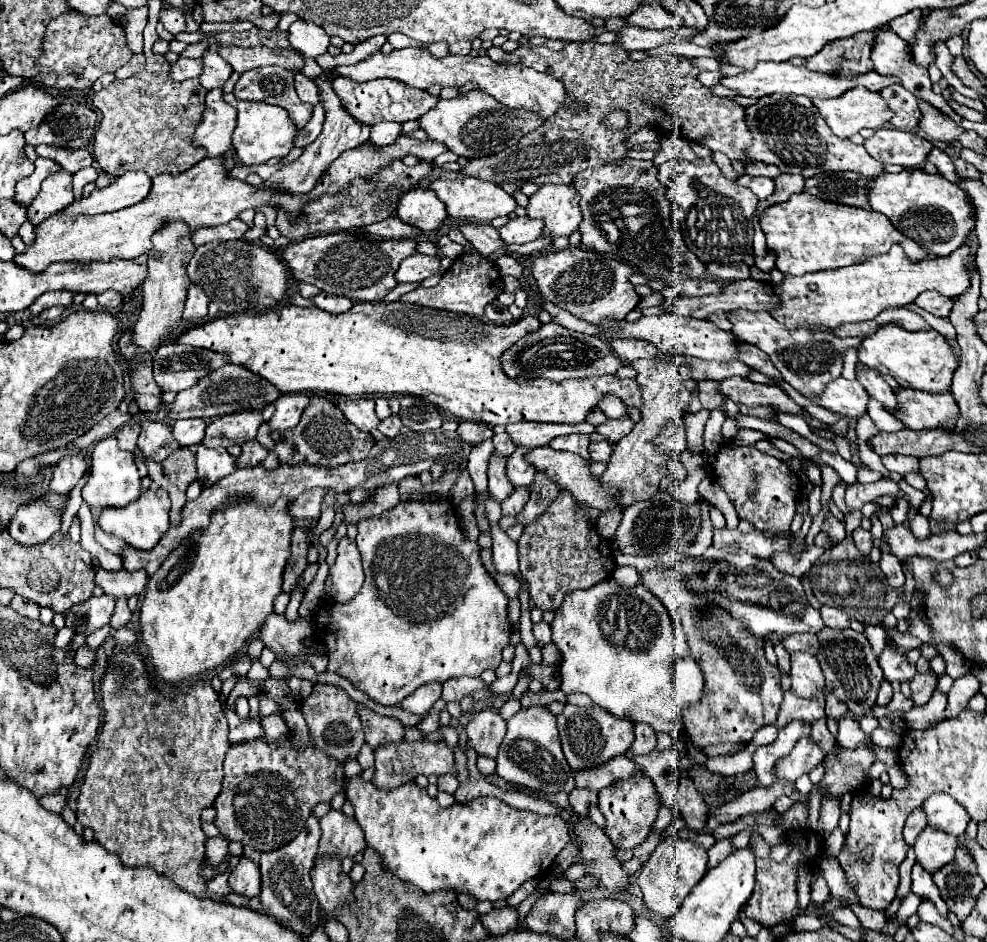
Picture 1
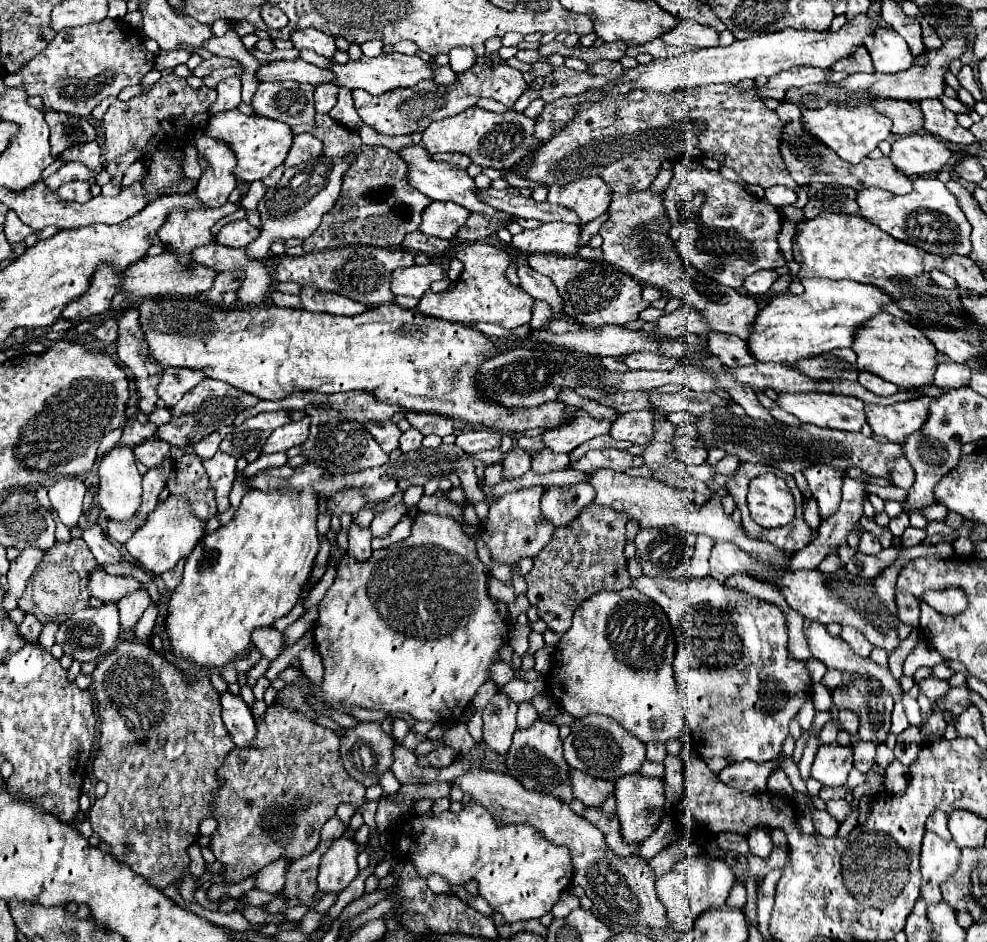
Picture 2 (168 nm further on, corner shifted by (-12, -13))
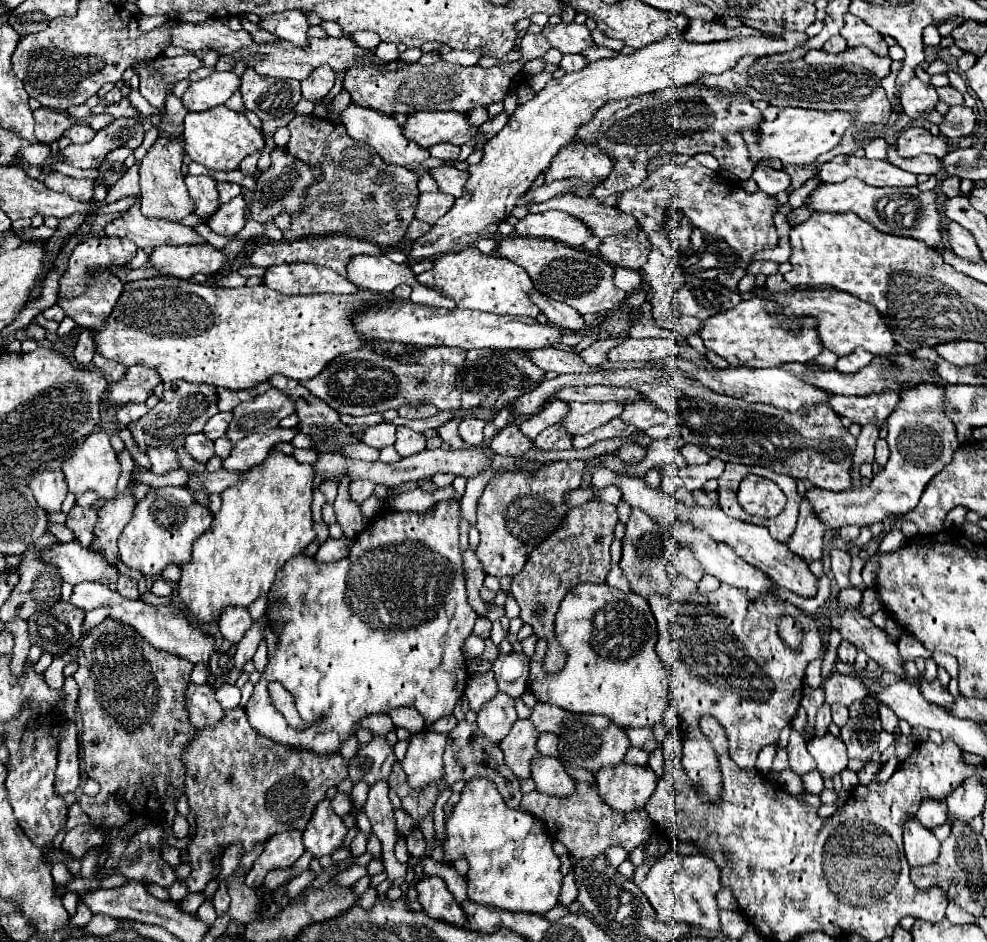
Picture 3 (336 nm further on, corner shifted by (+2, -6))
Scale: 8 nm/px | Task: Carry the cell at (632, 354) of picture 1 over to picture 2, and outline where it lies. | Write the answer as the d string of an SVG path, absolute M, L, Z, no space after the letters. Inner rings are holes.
M632 353L624 363L628 369L672 369L678 361L672 361L658 353Z

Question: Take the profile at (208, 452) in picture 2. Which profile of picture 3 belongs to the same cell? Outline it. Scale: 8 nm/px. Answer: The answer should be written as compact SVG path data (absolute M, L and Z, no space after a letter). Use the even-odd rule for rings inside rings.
M218 412L216 416L212 416L212 418L206 422L204 430L202 430L204 436L210 438L210 440L216 440L216 438L224 436L230 418L232 418L232 412Z

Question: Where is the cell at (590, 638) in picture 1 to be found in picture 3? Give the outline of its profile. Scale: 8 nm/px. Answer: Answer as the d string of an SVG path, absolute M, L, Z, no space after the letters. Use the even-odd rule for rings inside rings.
M578 584L574 586L560 604L556 614L556 640L566 650L566 662L562 670L548 674L544 670L544 656L548 650L546 640L538 640L536 652L530 660L530 690L538 702L548 702L558 708L582 714L606 714L616 726L630 728L652 728L658 724L670 706L670 680L654 650L658 640L656 620L648 602L634 592L620 592L618 588L604 584Z

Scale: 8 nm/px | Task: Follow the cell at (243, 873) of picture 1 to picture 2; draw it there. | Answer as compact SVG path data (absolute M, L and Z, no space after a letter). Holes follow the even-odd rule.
M274 861L256 873L256 889L266 893L280 893L284 889L284 873L288 871L288 861Z

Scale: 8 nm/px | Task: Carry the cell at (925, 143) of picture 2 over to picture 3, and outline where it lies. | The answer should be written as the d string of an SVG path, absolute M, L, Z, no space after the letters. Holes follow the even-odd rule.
M908 126L896 138L896 152L904 158L918 154L934 154L938 158L944 158L948 154L948 138L932 136L922 126Z

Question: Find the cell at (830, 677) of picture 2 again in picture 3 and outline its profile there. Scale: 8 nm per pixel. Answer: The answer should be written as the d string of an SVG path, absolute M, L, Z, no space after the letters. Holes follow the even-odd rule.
M834 670L822 684L822 690L824 690L824 702L826 704L844 704L844 706L850 706L854 700L862 700L866 696L864 688L854 682L854 678L850 678L848 674L840 674L838 670Z

